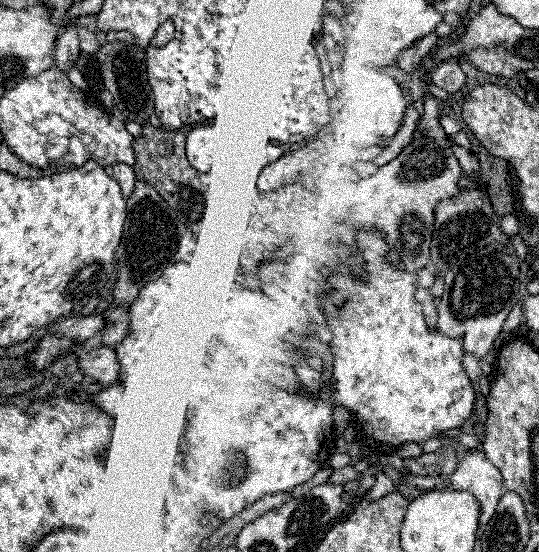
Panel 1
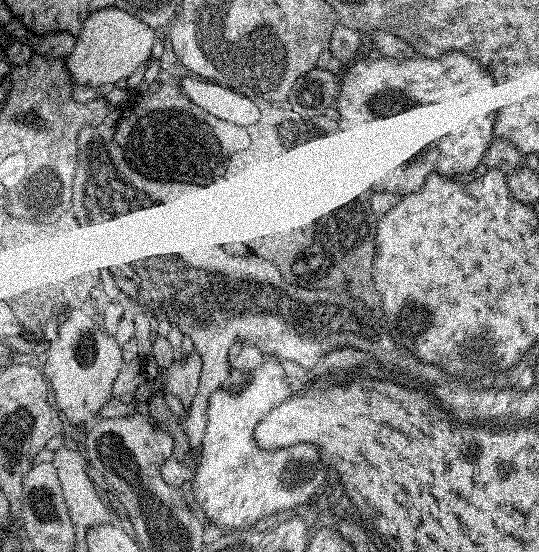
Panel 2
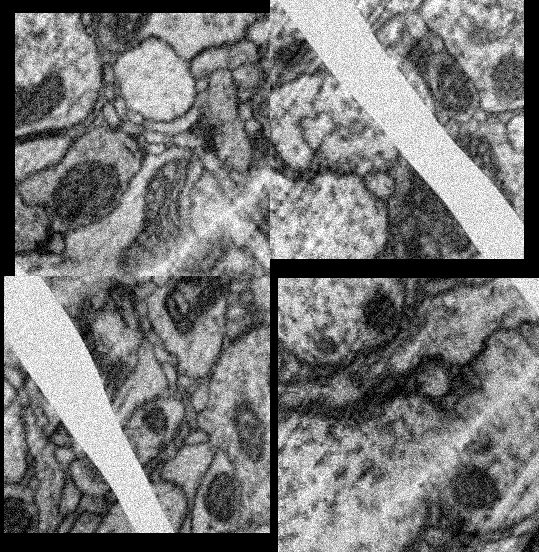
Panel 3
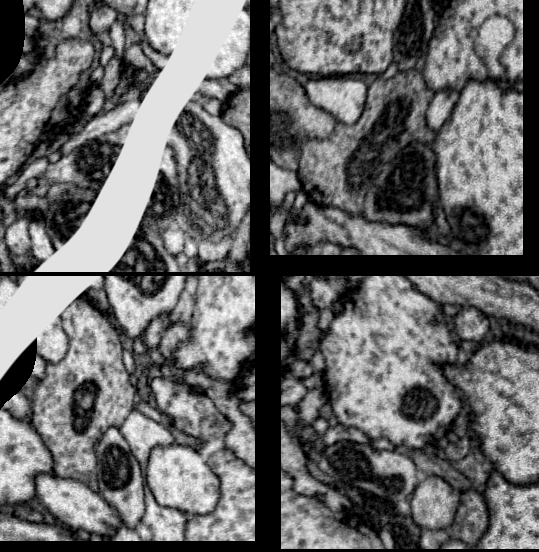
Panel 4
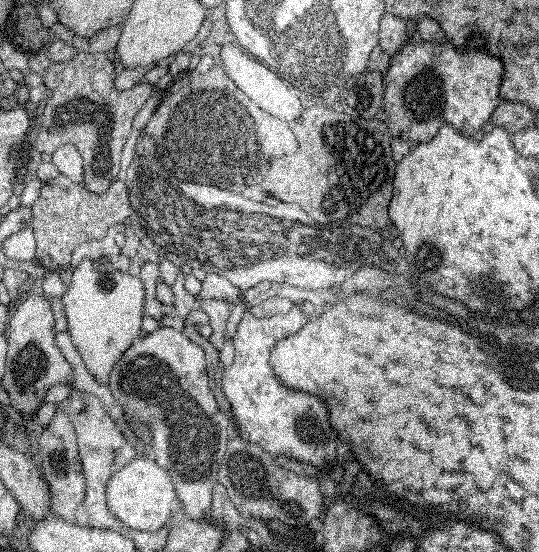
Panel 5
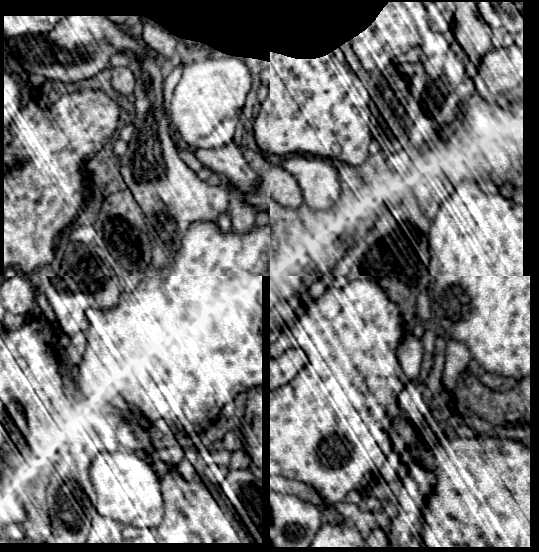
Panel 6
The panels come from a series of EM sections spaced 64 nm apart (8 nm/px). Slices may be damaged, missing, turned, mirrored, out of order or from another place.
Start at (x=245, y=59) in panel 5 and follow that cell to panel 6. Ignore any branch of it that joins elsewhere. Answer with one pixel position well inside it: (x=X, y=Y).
(x=319, y=182)

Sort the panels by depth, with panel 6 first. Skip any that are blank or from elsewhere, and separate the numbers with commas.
6, 1, 4, 3, 2, 5

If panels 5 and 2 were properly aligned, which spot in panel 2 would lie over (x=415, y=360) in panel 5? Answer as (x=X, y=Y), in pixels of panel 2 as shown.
(x=385, y=418)

